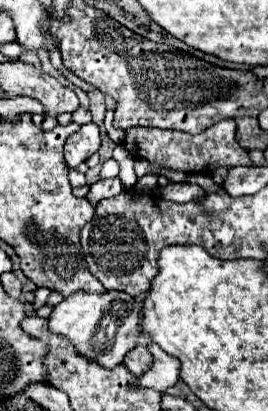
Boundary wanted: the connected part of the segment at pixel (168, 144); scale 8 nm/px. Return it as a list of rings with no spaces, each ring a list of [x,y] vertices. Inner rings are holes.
[[[224,119],[200,135],[190,135],[184,131],[174,129],[146,129],[146,127],[132,127],[126,131],[122,145],[126,151],[136,159],[146,159],[160,167],[180,169],[186,173],[212,173],[218,167],[234,167],[234,165],[252,165],[248,151],[238,147],[234,139],[236,123],[232,119]]]

